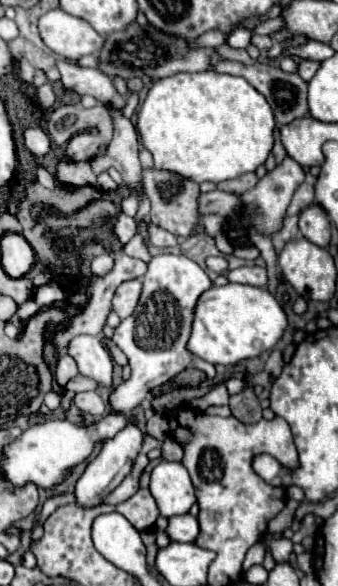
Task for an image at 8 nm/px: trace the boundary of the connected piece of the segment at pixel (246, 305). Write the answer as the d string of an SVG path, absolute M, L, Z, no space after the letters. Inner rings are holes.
M252 285L210 287L194 307L194 325L186 349L212 365L236 365L242 359L258 357L272 349L286 329L282 305L268 289Z

